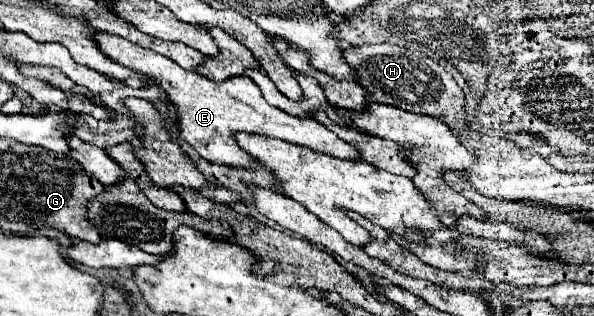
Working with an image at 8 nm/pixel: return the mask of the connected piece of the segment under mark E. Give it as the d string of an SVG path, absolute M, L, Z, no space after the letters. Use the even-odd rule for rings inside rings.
M98 31L94 37L96 47L112 61L142 73L144 77L152 79L156 87L164 91L168 101L174 107L174 123L178 127L180 139L184 139L188 145L192 145L206 161L210 163L220 163L220 165L232 165L232 167L252 167L256 165L250 155L244 151L238 151L238 145L234 143L234 131L246 131L246 133L256 133L256 135L266 135L266 137L276 137L294 145L310 147L312 151L322 151L332 157L340 159L358 159L354 155L354 147L342 143L332 131L328 131L324 125L310 117L294 117L278 107L272 107L266 103L258 91L258 85L246 77L246 75L236 75L226 81L210 81L202 75L194 75L194 71L186 71L178 67L176 63L170 63L170 59L162 55L154 55L152 51L146 51L142 47L132 47L130 41L118 39L116 35Z

